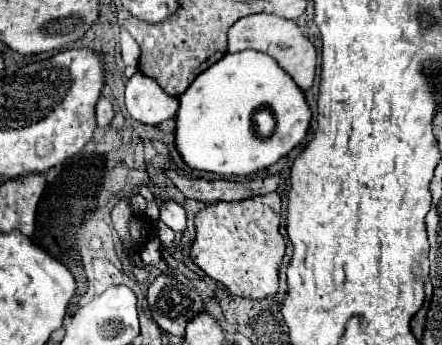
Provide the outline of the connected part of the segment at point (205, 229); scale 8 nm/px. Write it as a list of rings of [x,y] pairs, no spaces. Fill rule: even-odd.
[[[276,192],[238,202],[214,202],[194,216],[196,238],[190,248],[192,262],[232,294],[252,300],[278,292],[284,238],[280,234],[280,196]]]

